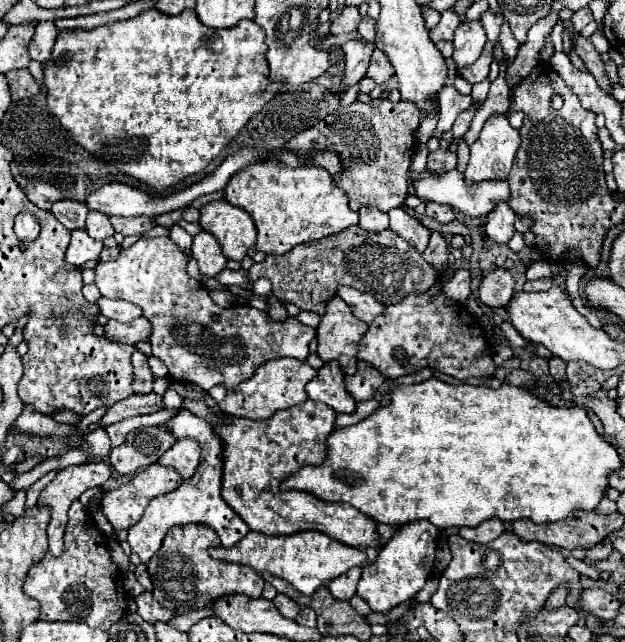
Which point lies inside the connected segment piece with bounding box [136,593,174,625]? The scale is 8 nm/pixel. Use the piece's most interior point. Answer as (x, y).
(149, 609)

